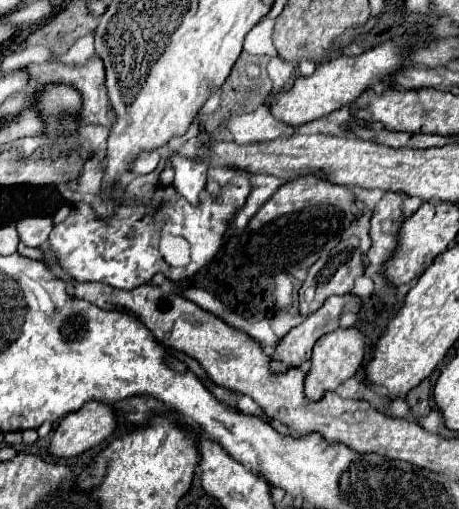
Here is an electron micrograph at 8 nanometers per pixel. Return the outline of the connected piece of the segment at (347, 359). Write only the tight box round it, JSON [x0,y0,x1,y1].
[304,327,366,401]

